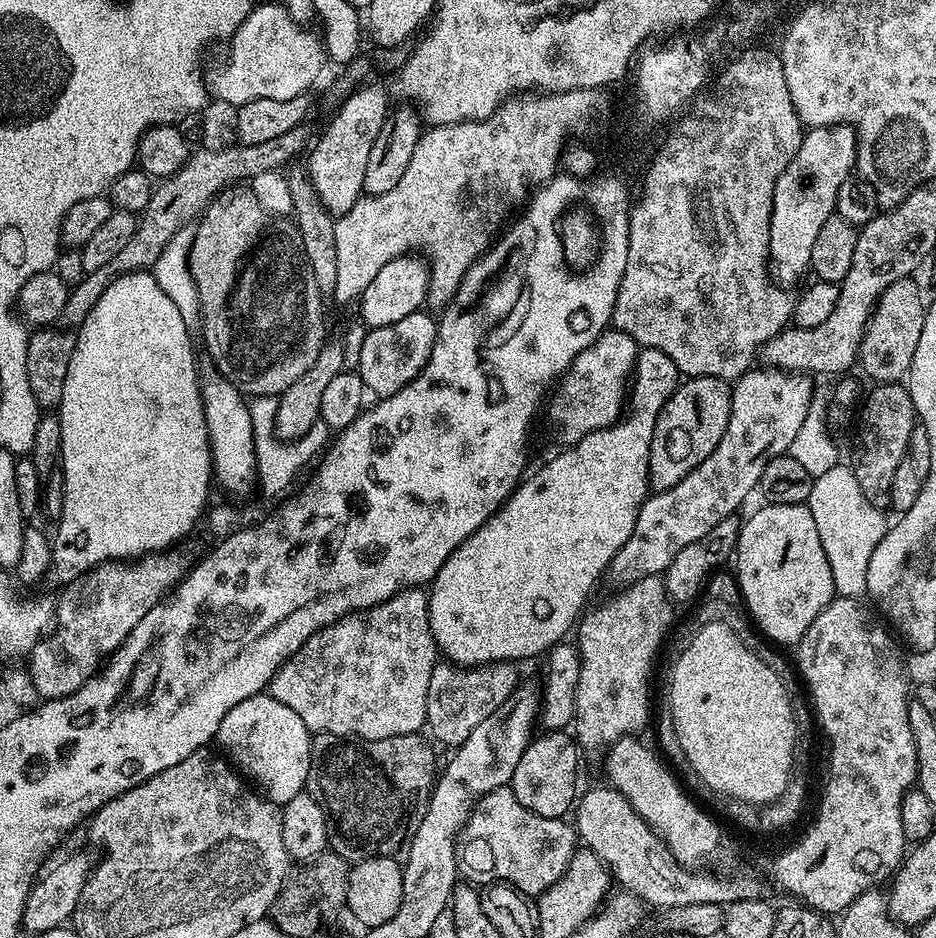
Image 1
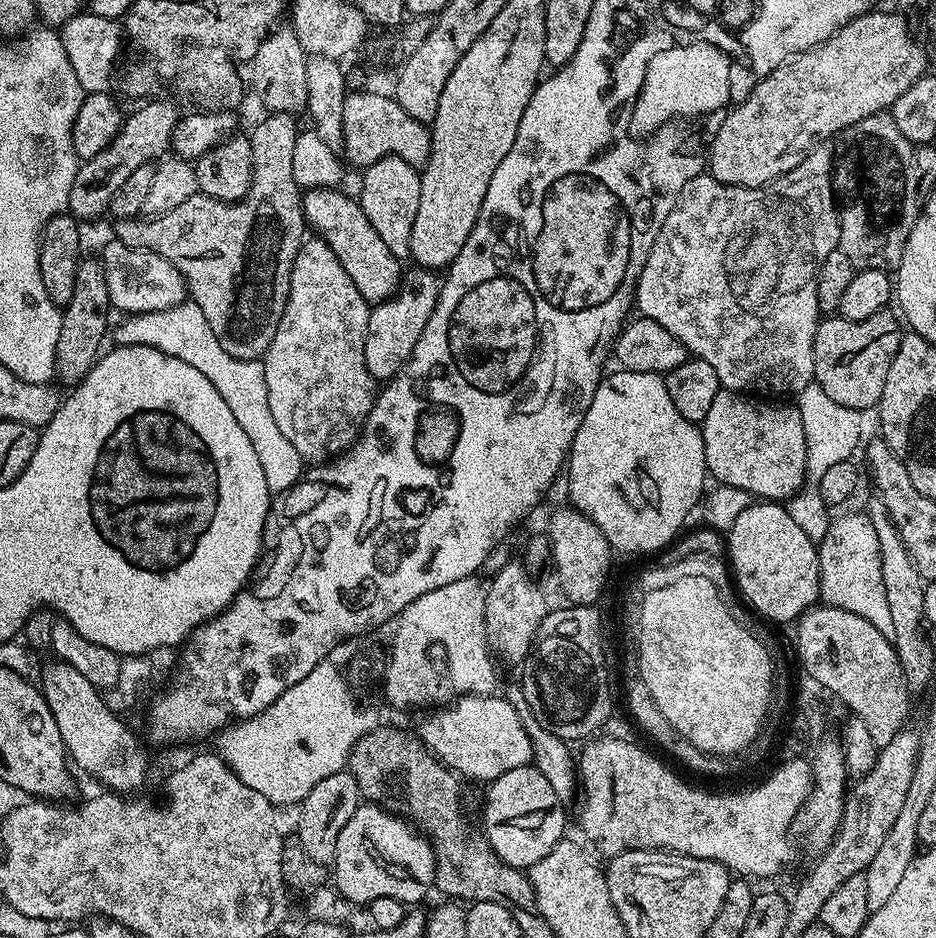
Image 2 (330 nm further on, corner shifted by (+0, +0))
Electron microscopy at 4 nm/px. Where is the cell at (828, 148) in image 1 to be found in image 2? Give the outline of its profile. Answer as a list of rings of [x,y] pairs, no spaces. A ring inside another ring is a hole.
[[[827,143],[817,144],[811,152],[802,158],[802,162],[798,162],[798,166],[794,166],[789,172],[784,172],[777,180],[771,180],[768,184],[763,184],[760,188],[742,188],[738,184],[723,184],[718,182],[710,174],[701,174],[696,176],[693,180],[688,180],[686,186],[682,190],[682,194],[676,200],[674,210],[670,210],[670,214],[666,218],[666,222],[662,222],[662,230],[658,230],[658,238],[654,242],[654,246],[650,250],[650,254],[646,258],[646,266],[640,275],[640,281],[636,283],[636,294],[634,297],[635,307],[640,307],[639,315],[645,320],[653,320],[658,322],[658,326],[666,326],[666,330],[670,330],[670,334],[674,334],[674,338],[678,338],[678,342],[682,342],[688,348],[689,353],[695,359],[702,362],[710,362],[710,366],[714,366],[714,374],[718,374],[718,382],[721,389],[728,389],[732,392],[739,392],[743,394],[766,394],[762,392],[773,392],[773,397],[780,398],[783,392],[792,392],[798,394],[805,388],[806,385],[813,383],[814,370],[814,340],[816,327],[822,319],[822,313],[818,306],[818,298],[816,297],[816,275],[822,266],[822,262],[826,262],[826,258],[832,252],[837,251],[840,243],[840,214],[838,211],[838,204],[832,201],[834,197],[834,155],[828,149]]]

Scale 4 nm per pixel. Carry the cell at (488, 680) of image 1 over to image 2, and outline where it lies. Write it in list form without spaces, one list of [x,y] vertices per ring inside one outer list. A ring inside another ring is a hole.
[[[521,562],[506,563],[488,582],[485,608],[487,643],[495,652],[504,652],[506,661],[521,665],[535,644],[538,626],[550,611],[543,592],[534,584]]]

